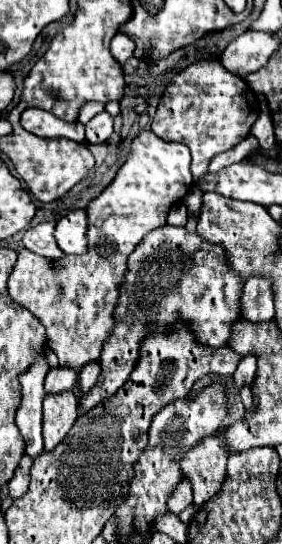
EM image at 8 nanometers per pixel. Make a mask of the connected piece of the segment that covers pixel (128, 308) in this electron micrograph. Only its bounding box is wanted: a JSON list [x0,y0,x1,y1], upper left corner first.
[80,226,244,412]

